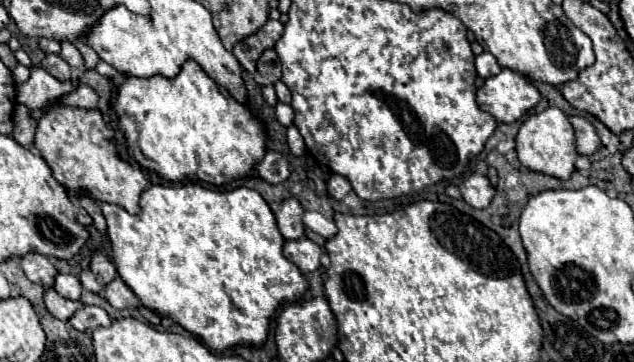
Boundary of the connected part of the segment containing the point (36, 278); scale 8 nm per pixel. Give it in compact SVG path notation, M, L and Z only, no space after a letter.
M27 254L21 258L21 266L23 266L23 270L31 282L41 284L45 288L53 286L55 276L57 276L57 268L51 264L51 260L47 256Z

